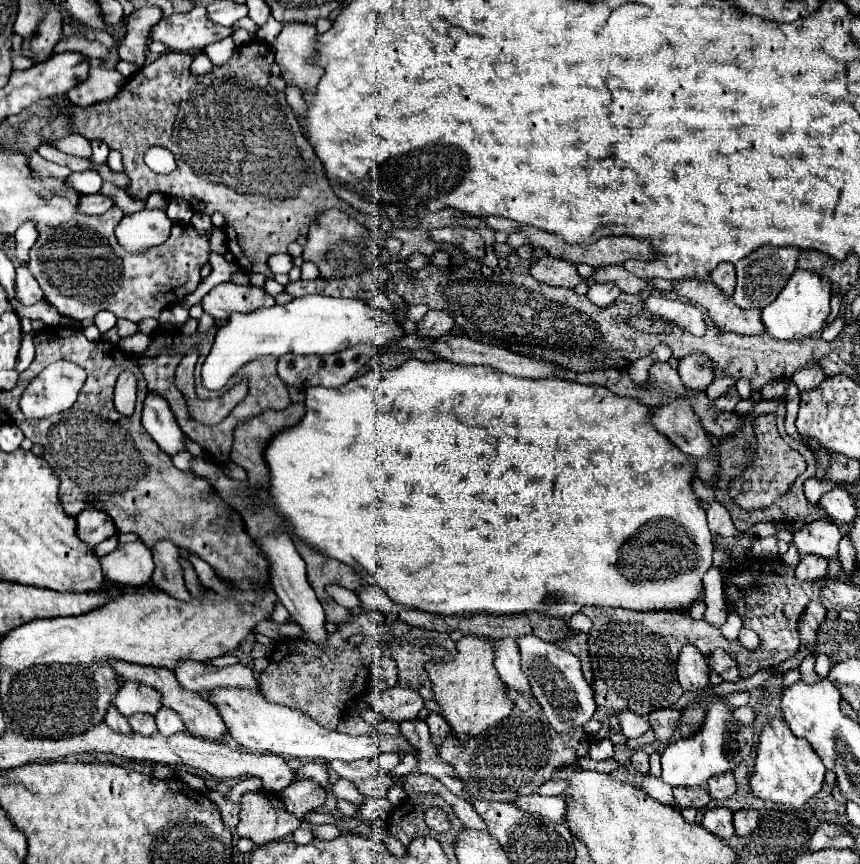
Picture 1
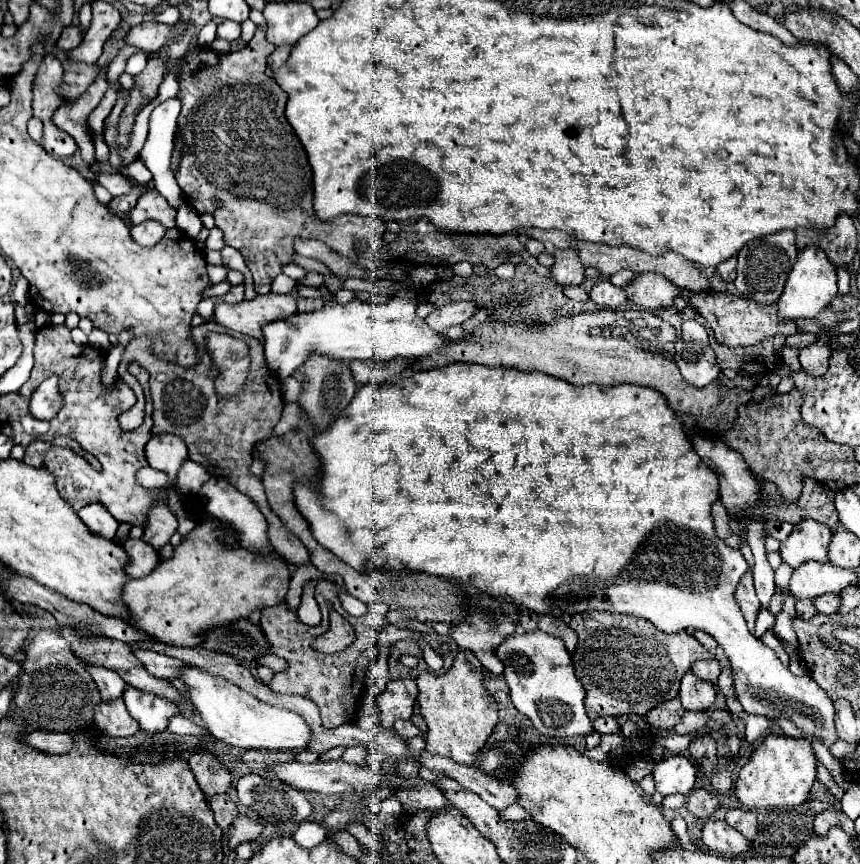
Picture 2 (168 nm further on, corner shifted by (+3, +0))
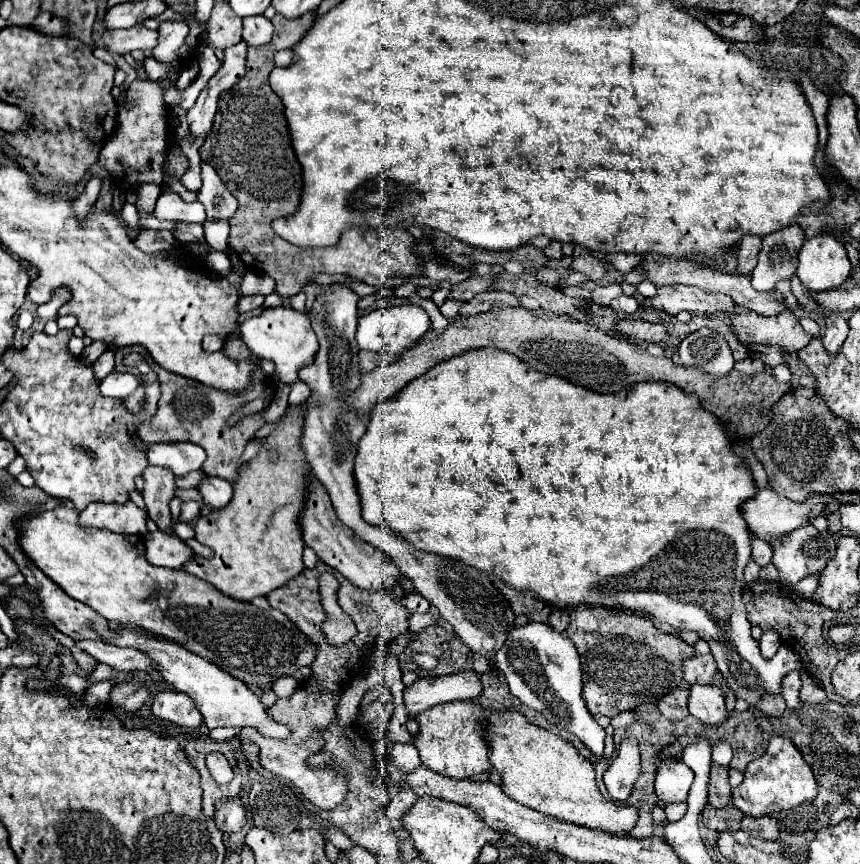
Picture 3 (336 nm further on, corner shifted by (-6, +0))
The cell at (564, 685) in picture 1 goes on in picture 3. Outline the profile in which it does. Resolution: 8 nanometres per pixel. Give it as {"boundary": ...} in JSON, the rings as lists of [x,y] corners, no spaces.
{"boundary":[[[529,622],[527,626],[521,628],[513,628],[503,644],[503,648],[495,654],[495,666],[497,670],[501,670],[509,682],[511,694],[517,696],[525,706],[539,710],[549,722],[557,724],[559,728],[569,730],[571,734],[575,734],[585,748],[591,750],[591,754],[599,756],[603,752],[603,740],[605,740],[605,730],[593,720],[593,716],[589,714],[589,710],[585,708],[585,702],[581,698],[581,662],[579,662],[579,654],[577,648],[571,644],[571,640],[563,634],[559,634],[557,630],[553,630],[547,624],[539,624],[539,622]]]}

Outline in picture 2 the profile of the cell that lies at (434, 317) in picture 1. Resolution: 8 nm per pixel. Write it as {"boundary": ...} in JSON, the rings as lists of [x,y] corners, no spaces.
{"boundary":[[[452,302],[452,304],[446,304],[444,308],[432,310],[426,316],[426,324],[436,332],[446,332],[448,328],[468,320],[474,312],[476,308],[472,302]]]}

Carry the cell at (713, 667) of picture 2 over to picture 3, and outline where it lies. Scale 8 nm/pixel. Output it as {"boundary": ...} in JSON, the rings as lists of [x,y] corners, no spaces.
{"boundary":[[[711,654],[707,656],[693,656],[683,662],[683,680],[691,684],[711,684],[717,674],[717,664]]]}

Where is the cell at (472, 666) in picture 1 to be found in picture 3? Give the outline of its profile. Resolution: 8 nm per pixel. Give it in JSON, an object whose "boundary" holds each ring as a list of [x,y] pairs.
{"boundary":[[[447,702],[417,714],[419,732],[413,736],[413,744],[419,750],[421,764],[441,776],[455,780],[491,772],[489,746],[483,742],[481,722],[483,708],[473,702]]]}

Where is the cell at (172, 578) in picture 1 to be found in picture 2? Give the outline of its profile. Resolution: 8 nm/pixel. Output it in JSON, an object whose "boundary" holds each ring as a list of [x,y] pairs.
{"boundary":[[[158,500],[148,514],[148,526],[144,528],[142,538],[158,552],[170,542],[170,538],[172,538],[172,534],[176,534],[176,530],[178,530],[178,518],[172,516],[166,502]]]}

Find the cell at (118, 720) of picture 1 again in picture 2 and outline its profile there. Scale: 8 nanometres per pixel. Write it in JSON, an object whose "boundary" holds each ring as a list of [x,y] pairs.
{"boundary":[[[88,664],[88,672],[92,674],[96,686],[100,688],[100,696],[102,700],[116,700],[118,696],[122,696],[124,692],[124,680],[122,676],[118,676],[118,672],[108,670],[108,668],[98,668],[98,666],[90,666]]]}

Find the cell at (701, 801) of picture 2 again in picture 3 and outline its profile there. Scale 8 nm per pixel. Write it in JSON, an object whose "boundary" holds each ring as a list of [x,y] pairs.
{"boundary":[[[707,806],[701,814],[703,824],[711,830],[717,830],[717,832],[725,832],[725,830],[737,832],[741,828],[741,818],[743,818],[743,814],[739,814],[739,810],[735,810],[735,806],[733,808],[727,806],[721,810]]]}

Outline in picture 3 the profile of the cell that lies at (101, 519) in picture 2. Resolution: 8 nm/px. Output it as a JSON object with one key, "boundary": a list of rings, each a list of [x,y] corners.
{"boundary":[[[133,502],[127,504],[89,504],[79,512],[79,524],[85,528],[105,528],[119,534],[141,534],[147,530],[147,512]]]}

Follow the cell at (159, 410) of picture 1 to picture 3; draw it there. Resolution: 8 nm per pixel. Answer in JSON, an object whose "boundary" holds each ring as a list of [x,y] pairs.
{"boundary":[[[171,442],[171,444],[153,444],[149,446],[149,464],[159,464],[171,468],[175,476],[185,476],[193,470],[201,470],[205,452],[191,442]]]}

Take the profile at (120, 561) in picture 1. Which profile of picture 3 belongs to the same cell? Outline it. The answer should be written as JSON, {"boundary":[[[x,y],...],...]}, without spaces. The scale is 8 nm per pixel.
{"boundary":[[[151,532],[145,536],[145,546],[147,546],[147,560],[153,566],[161,568],[183,568],[195,552],[175,534],[165,534],[165,532]]]}

